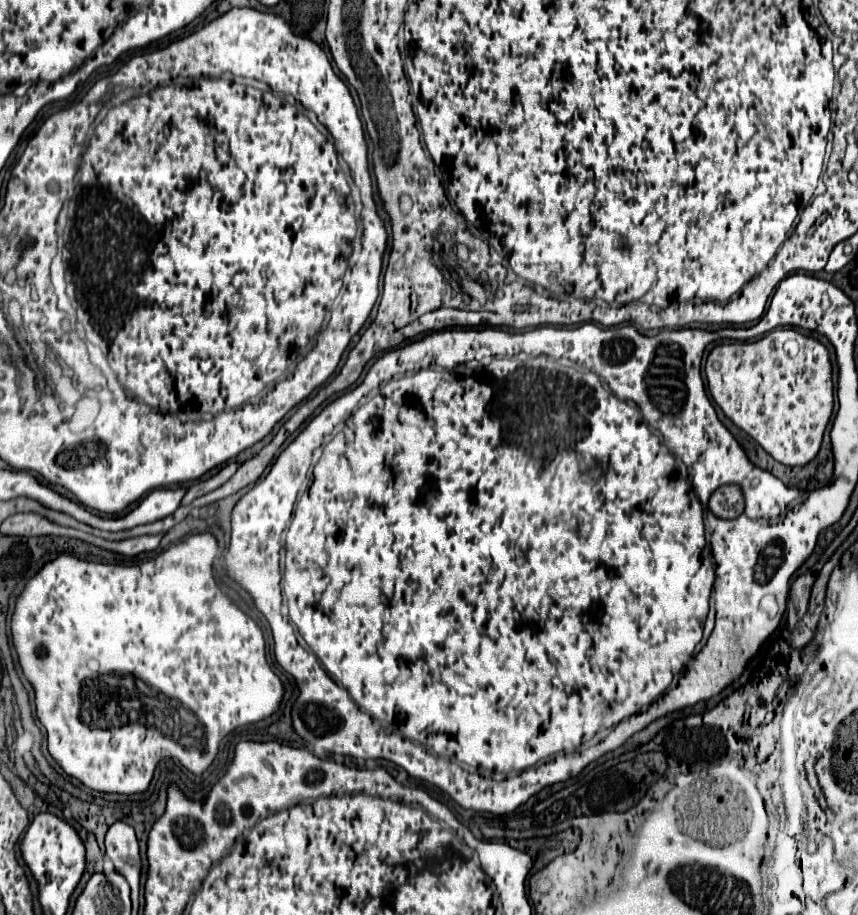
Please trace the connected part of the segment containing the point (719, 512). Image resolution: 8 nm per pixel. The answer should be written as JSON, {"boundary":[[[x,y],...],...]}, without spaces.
{"boundary":[[[737,484],[719,486],[709,498],[709,510],[721,518],[737,518],[745,508],[743,492]]]}

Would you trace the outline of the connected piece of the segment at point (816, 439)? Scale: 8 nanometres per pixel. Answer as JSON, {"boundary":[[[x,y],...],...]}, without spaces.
{"boundary":[[[777,328],[757,342],[719,344],[707,358],[705,374],[709,392],[725,416],[753,436],[777,462],[785,466],[805,466],[817,456],[833,412],[831,362],[821,342],[793,328]]]}

